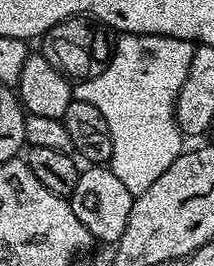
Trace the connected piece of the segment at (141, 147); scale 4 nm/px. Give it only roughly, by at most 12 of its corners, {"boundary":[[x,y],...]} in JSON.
{"boundary":[[120,34],[72,87],[102,112],[134,196],[185,149],[176,101],[193,43]]}

